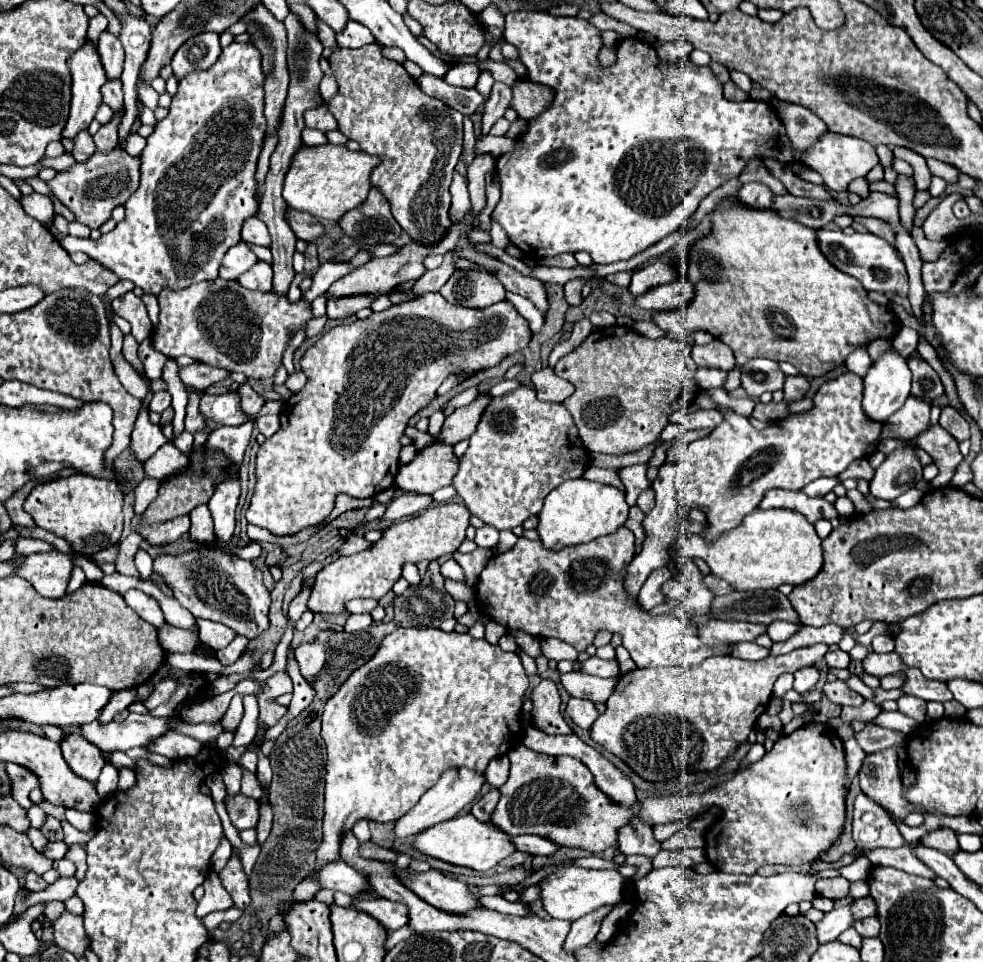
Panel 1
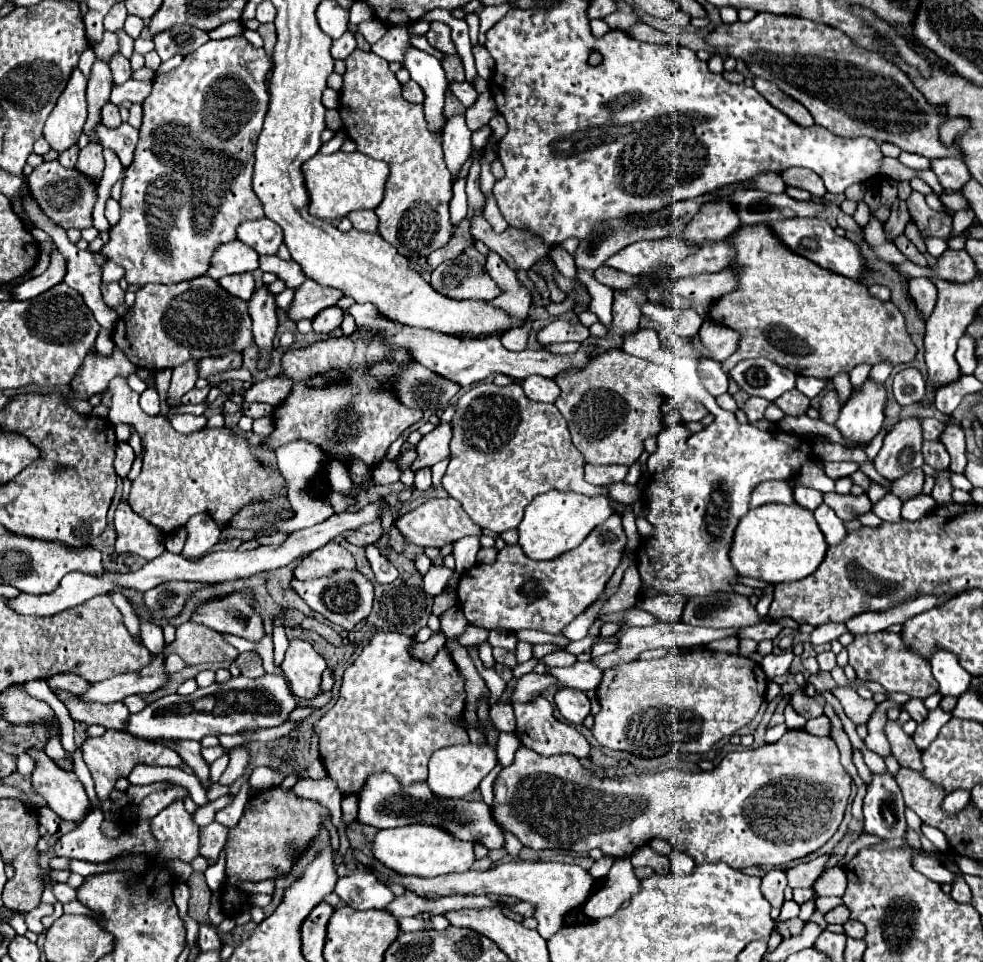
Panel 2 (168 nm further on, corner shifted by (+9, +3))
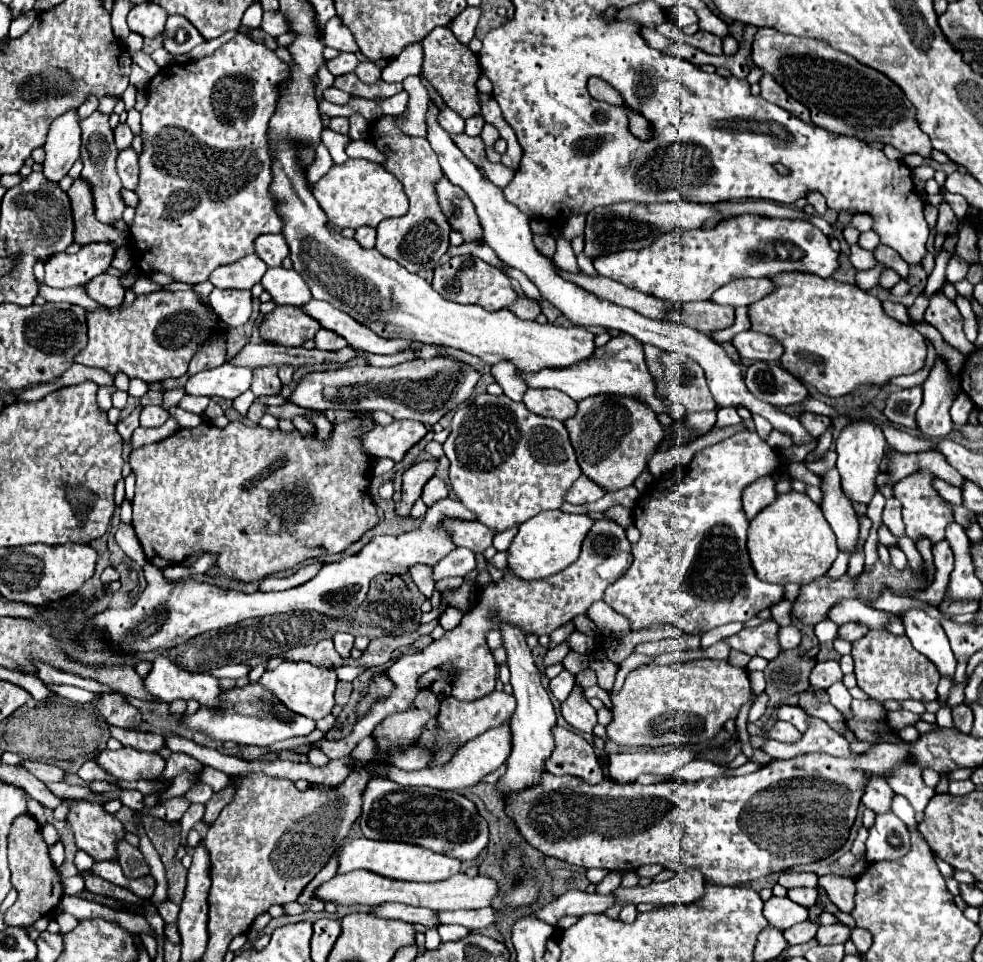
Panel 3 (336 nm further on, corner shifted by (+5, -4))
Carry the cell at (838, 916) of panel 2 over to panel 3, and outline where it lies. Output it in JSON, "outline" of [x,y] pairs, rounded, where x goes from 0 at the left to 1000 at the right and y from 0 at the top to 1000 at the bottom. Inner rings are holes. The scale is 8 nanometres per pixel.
{"outline":[[[849,960],[849,963],[835,963],[829,971],[831,981],[841,983],[841,981],[860,981],[864,977],[866,965],[860,960]]]}

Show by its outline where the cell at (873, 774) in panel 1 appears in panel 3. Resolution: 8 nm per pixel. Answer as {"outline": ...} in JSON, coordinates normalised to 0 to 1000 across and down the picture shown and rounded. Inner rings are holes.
{"outline":[[[908,844],[896,846],[882,871],[882,894],[884,896],[910,896],[925,886],[925,865],[919,852]]]}

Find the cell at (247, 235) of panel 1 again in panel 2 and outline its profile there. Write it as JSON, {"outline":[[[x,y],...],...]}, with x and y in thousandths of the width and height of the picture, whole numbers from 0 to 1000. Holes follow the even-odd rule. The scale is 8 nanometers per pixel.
{"outline":[[[272,226],[259,230],[247,230],[241,236],[241,248],[257,257],[263,265],[280,265],[288,253],[288,242]]]}

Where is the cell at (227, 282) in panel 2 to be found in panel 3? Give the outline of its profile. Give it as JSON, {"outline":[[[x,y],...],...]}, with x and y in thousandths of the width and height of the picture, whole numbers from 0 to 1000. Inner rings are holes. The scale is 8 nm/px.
{"outline":[[[217,299],[213,306],[213,318],[233,341],[247,339],[255,328],[255,304]]]}

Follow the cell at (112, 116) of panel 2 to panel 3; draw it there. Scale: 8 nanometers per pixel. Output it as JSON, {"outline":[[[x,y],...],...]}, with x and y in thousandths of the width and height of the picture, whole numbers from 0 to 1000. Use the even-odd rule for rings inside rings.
{"outline":[[[121,129],[117,133],[117,150],[121,156],[129,156],[133,154],[133,148],[135,148],[135,137],[129,129]]]}

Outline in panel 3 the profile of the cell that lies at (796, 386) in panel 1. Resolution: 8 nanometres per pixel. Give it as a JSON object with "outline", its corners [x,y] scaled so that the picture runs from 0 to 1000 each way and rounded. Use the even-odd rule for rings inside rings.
{"outline":[[[817,428],[813,432],[813,439],[817,439],[817,443],[825,449],[827,455],[837,453],[845,445],[845,435],[843,432],[835,432],[835,430],[827,430],[827,428]]]}

